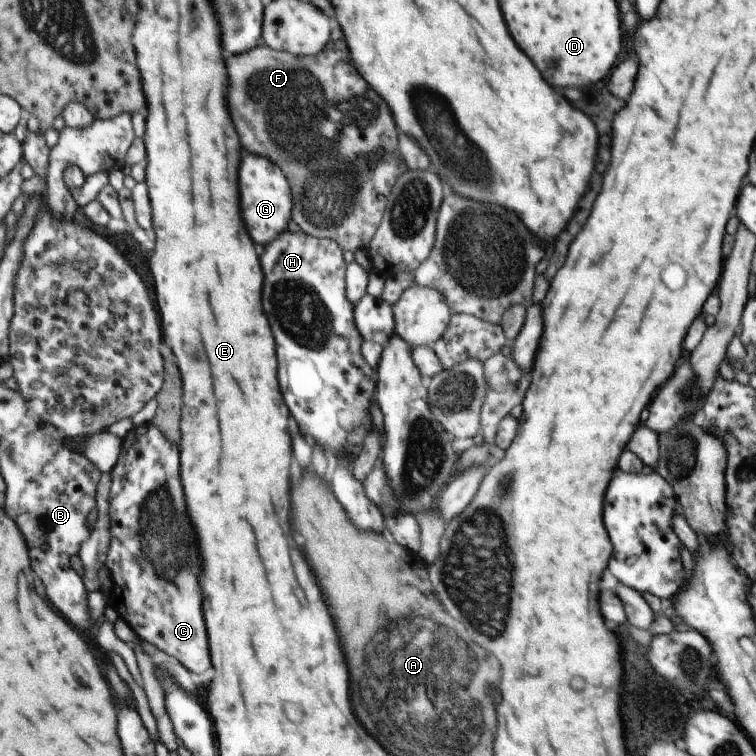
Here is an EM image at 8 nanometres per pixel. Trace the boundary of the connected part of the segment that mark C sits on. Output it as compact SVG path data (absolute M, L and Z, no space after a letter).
M151 423L134 427L122 438L122 452L116 466L109 472L112 486L108 502L112 522L105 566L110 570L113 587L107 604L114 608L119 618L129 624L138 639L146 640L162 654L173 656L182 666L198 675L212 666L202 614L202 592L198 582L198 574L202 572L202 558L194 526L190 522L186 496L180 484L178 450L176 446L168 448L166 437L160 428Z

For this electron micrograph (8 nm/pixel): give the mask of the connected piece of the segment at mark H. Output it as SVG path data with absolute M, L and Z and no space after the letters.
M284 230L276 240L272 240L272 244L264 246L260 256L260 266L264 270L262 306L276 340L278 384L290 414L306 436L332 450L338 458L350 456L354 461L373 426L368 408L375 402L377 374L360 352L364 340L354 324L354 304L346 296L347 263L342 251L333 240L316 238L304 231Z

